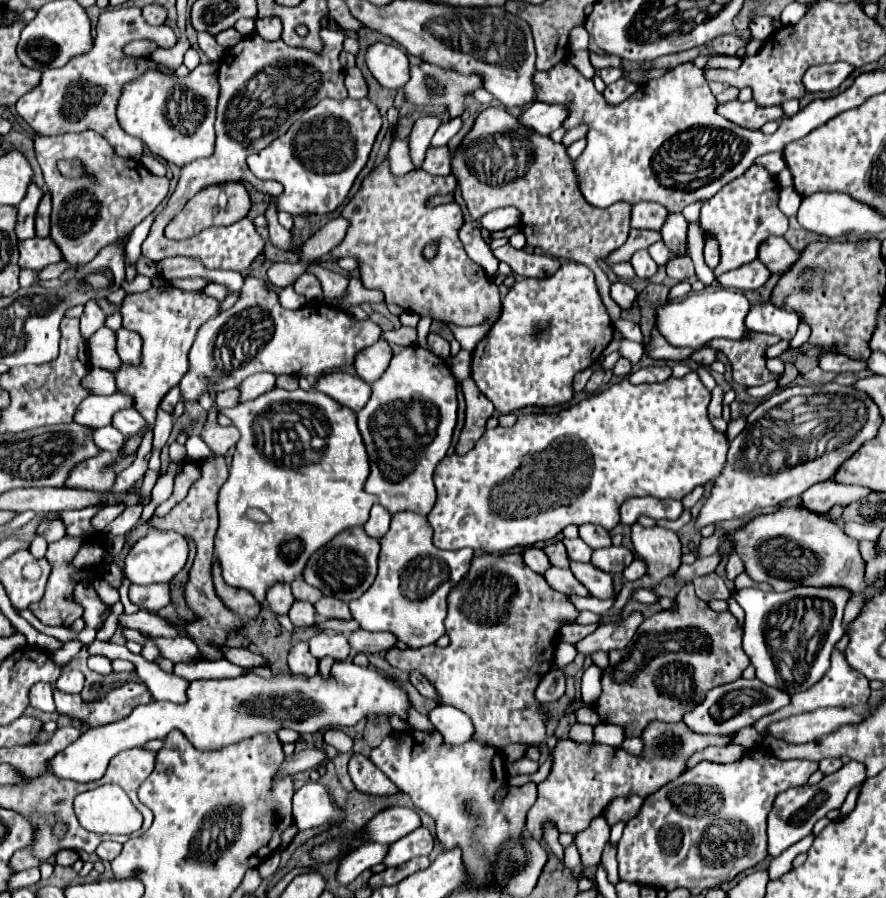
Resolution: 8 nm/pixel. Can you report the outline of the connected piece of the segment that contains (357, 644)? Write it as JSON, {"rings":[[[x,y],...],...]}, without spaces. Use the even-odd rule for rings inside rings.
{"rings":[[[358,630],[348,640],[352,650],[362,654],[378,654],[394,648],[398,642],[396,636],[392,636],[392,632],[368,632],[368,630]]]}

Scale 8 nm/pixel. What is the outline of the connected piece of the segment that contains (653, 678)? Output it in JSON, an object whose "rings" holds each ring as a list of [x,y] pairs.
{"rings":[[[686,584],[680,590],[676,602],[676,608],[664,610],[644,620],[628,648],[612,650],[608,654],[610,664],[602,672],[602,694],[592,708],[600,714],[602,722],[622,726],[624,738],[640,736],[652,720],[682,722],[684,712],[690,712],[696,708],[696,704],[702,704],[708,690],[738,680],[744,668],[750,664],[748,656],[742,650],[742,628],[730,612],[714,612],[704,600],[694,594],[692,584]]]}

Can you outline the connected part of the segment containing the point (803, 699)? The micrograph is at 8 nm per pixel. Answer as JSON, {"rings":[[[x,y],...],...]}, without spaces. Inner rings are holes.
{"rings":[[[834,650],[834,652],[832,652],[832,666],[830,666],[830,670],[824,674],[824,678],[822,678],[818,684],[814,684],[812,688],[808,688],[808,690],[804,690],[804,692],[796,692],[796,694],[792,696],[792,704],[790,704],[790,706],[784,706],[784,708],[780,708],[780,710],[776,710],[776,712],[772,712],[772,714],[760,718],[760,720],[754,724],[754,728],[756,728],[756,732],[764,738],[768,724],[772,724],[772,722],[776,722],[776,720],[784,720],[784,718],[788,718],[788,716],[802,714],[802,712],[812,712],[812,710],[816,710],[816,708],[830,708],[830,706],[848,708],[848,706],[858,706],[858,704],[866,704],[868,698],[870,698],[868,680],[866,680],[858,670],[854,670],[854,668],[846,662],[844,652]]]}

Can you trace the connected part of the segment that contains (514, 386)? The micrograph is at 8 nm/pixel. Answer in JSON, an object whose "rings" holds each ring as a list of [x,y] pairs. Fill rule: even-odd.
{"rings":[[[566,262],[550,278],[522,278],[502,300],[502,314],[480,340],[472,354],[472,380],[478,390],[496,406],[500,414],[514,414],[526,406],[552,408],[572,400],[572,380],[578,372],[590,368],[614,338],[614,326],[598,294],[594,272],[576,262]]]}

